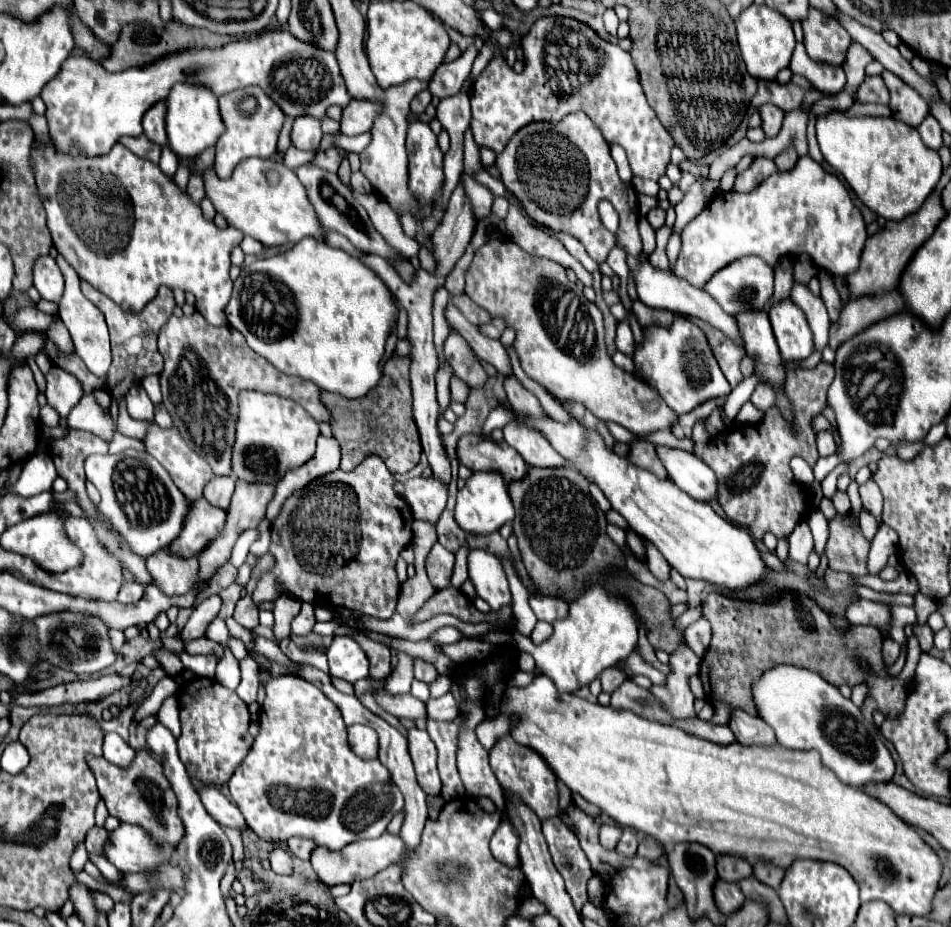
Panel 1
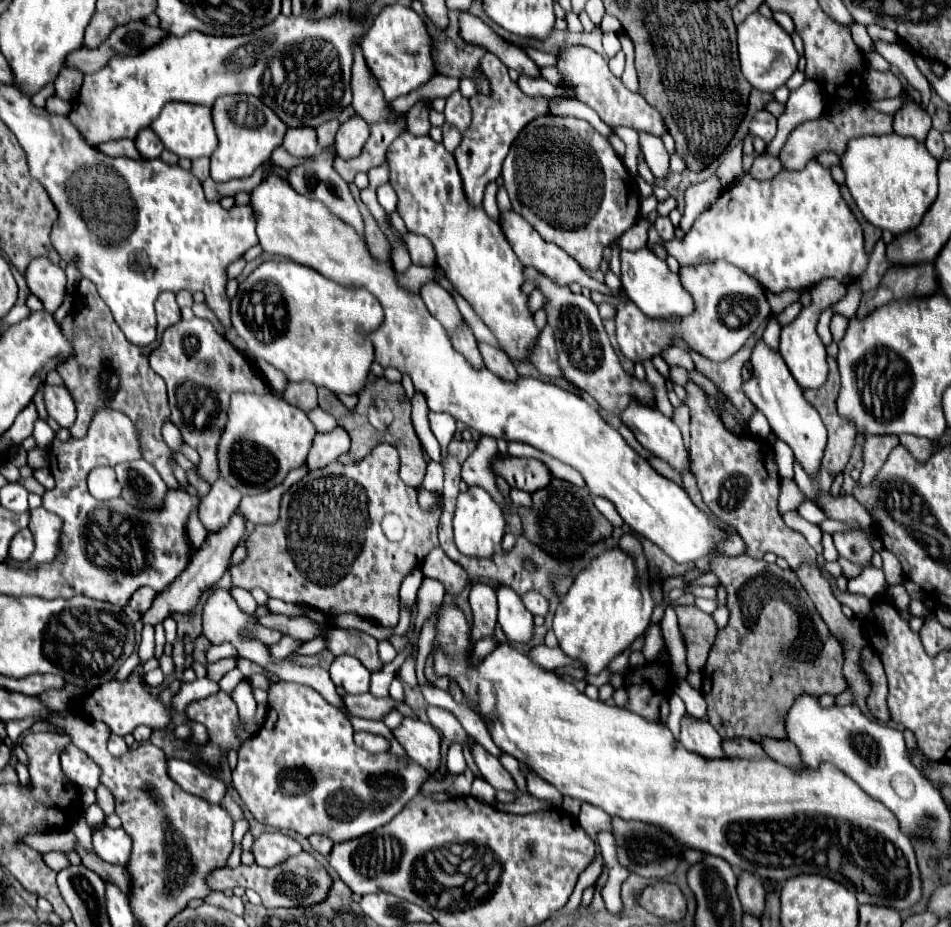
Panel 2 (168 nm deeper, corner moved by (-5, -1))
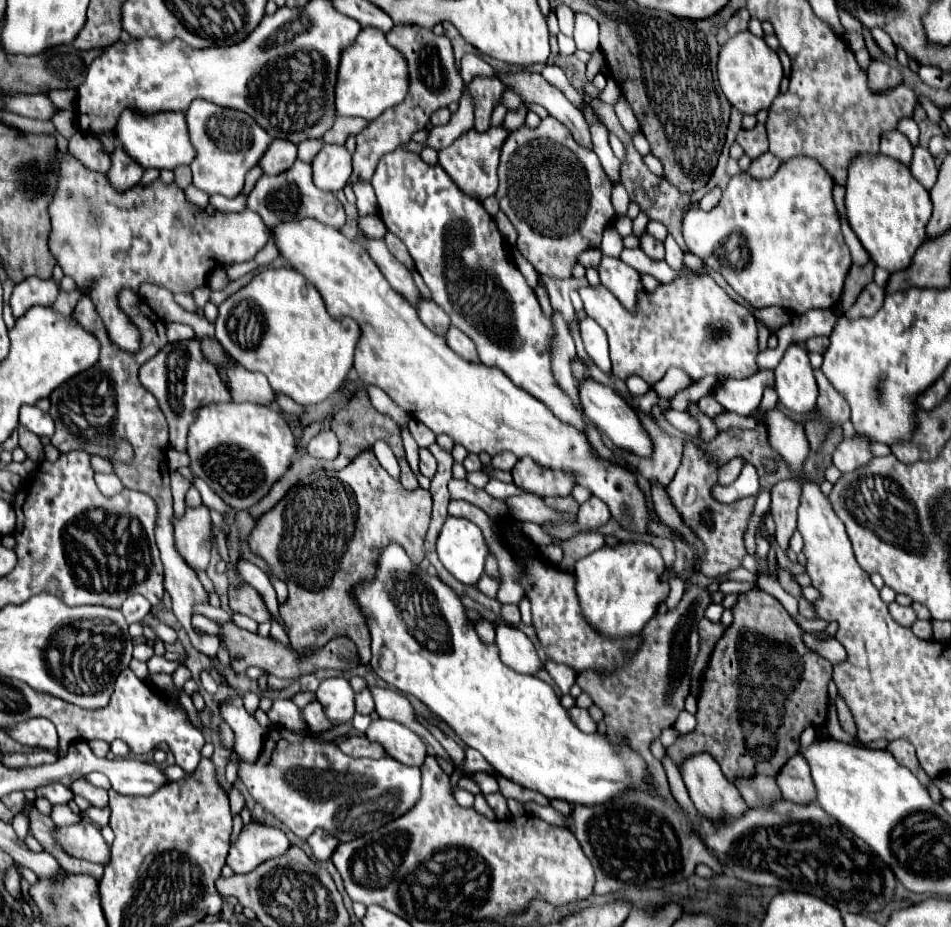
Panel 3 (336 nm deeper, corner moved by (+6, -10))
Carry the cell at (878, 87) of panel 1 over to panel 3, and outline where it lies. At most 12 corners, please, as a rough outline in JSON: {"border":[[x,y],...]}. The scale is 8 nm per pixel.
{"border":[[871,61],[867,79],[873,93],[895,89],[899,69]]}

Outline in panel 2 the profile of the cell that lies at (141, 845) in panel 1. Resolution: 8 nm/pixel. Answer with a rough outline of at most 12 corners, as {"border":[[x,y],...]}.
{"border":[[102,824],[92,848],[102,860],[124,866],[132,840],[122,828]]}

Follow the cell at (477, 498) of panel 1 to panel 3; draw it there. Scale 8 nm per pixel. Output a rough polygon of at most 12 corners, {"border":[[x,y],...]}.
{"border":[[449,515],[437,555],[473,585],[489,547],[475,523]]}

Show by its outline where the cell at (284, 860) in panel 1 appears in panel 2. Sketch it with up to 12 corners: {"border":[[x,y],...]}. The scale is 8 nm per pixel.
{"border":[[264,832],[252,844],[256,864],[272,868],[302,852],[296,838]]}

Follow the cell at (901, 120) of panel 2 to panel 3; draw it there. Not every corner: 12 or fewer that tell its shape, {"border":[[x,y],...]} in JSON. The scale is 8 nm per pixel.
{"border":[[897,129],[881,135],[881,153],[909,165],[913,145]]}

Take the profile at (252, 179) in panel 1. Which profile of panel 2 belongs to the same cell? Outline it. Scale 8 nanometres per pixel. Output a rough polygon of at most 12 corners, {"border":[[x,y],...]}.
{"border":[[272,174],[264,252],[366,288],[374,358],[432,412],[574,466],[678,564],[710,514],[552,382],[476,370],[390,262]]}

